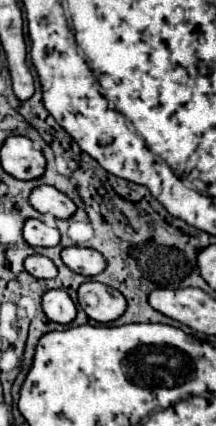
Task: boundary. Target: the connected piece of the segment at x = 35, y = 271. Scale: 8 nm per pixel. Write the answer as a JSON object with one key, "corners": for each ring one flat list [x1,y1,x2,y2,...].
{"corners":[[31,255,29,259,25,259,25,269,37,279,53,279,53,277,57,277,55,263,51,259,43,257,43,255]]}

